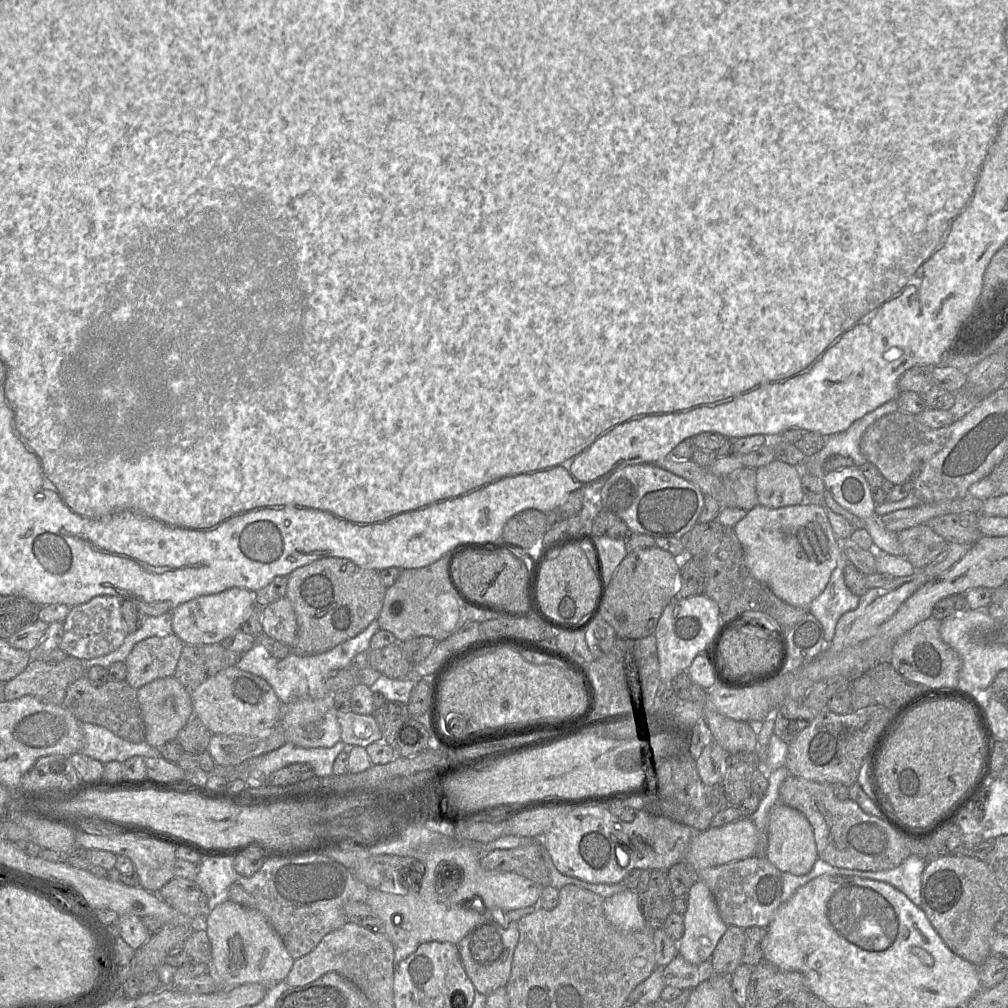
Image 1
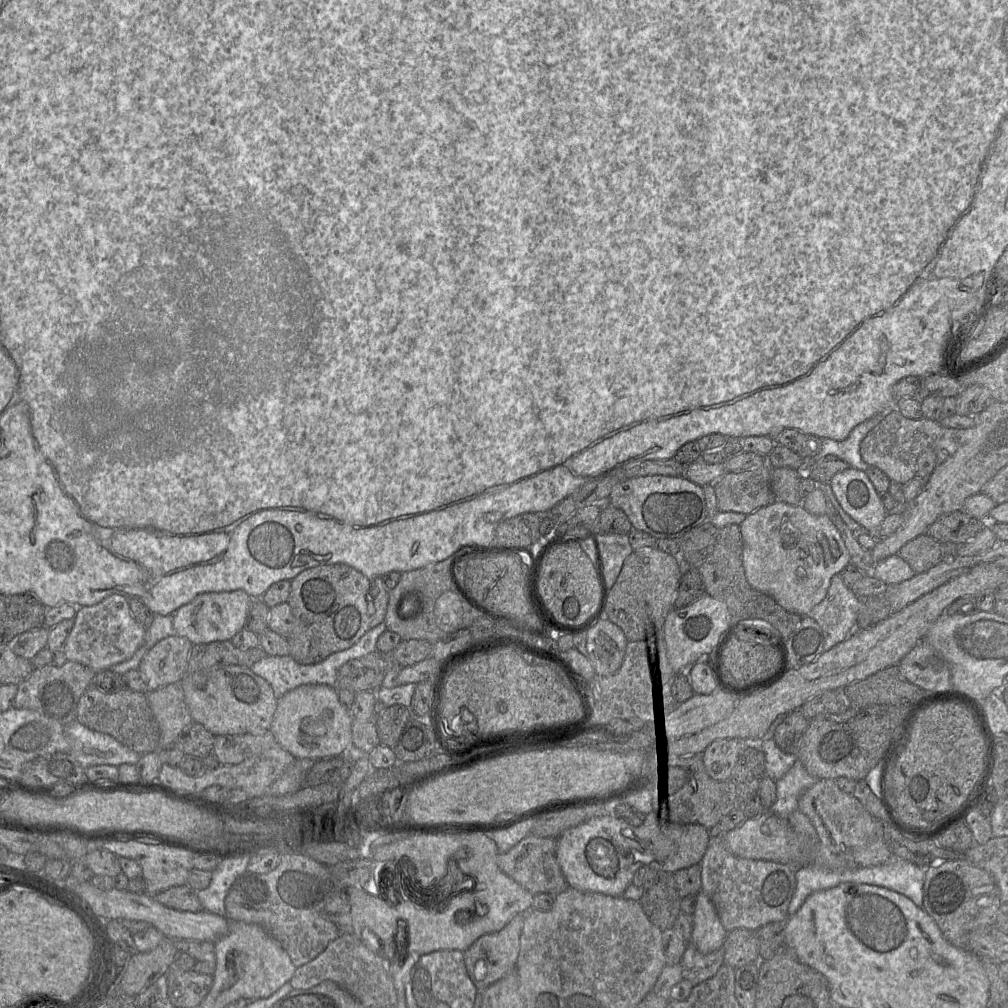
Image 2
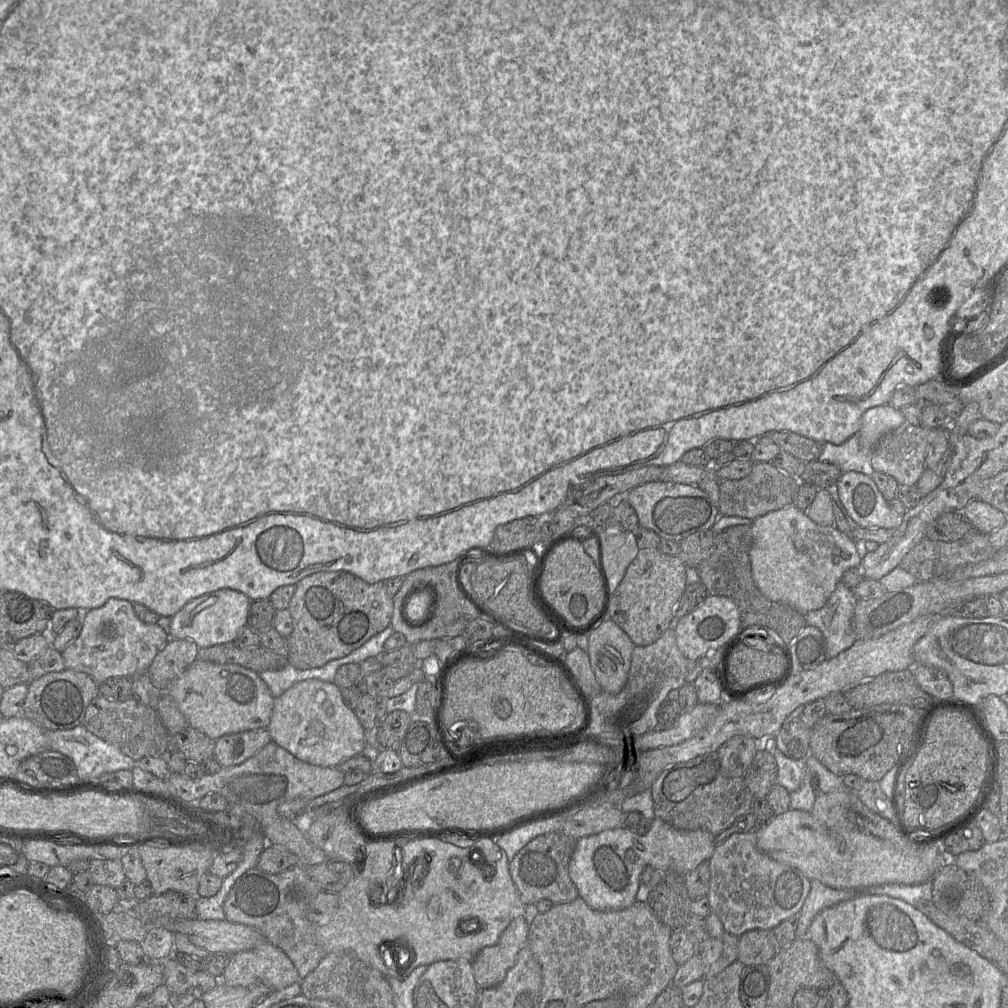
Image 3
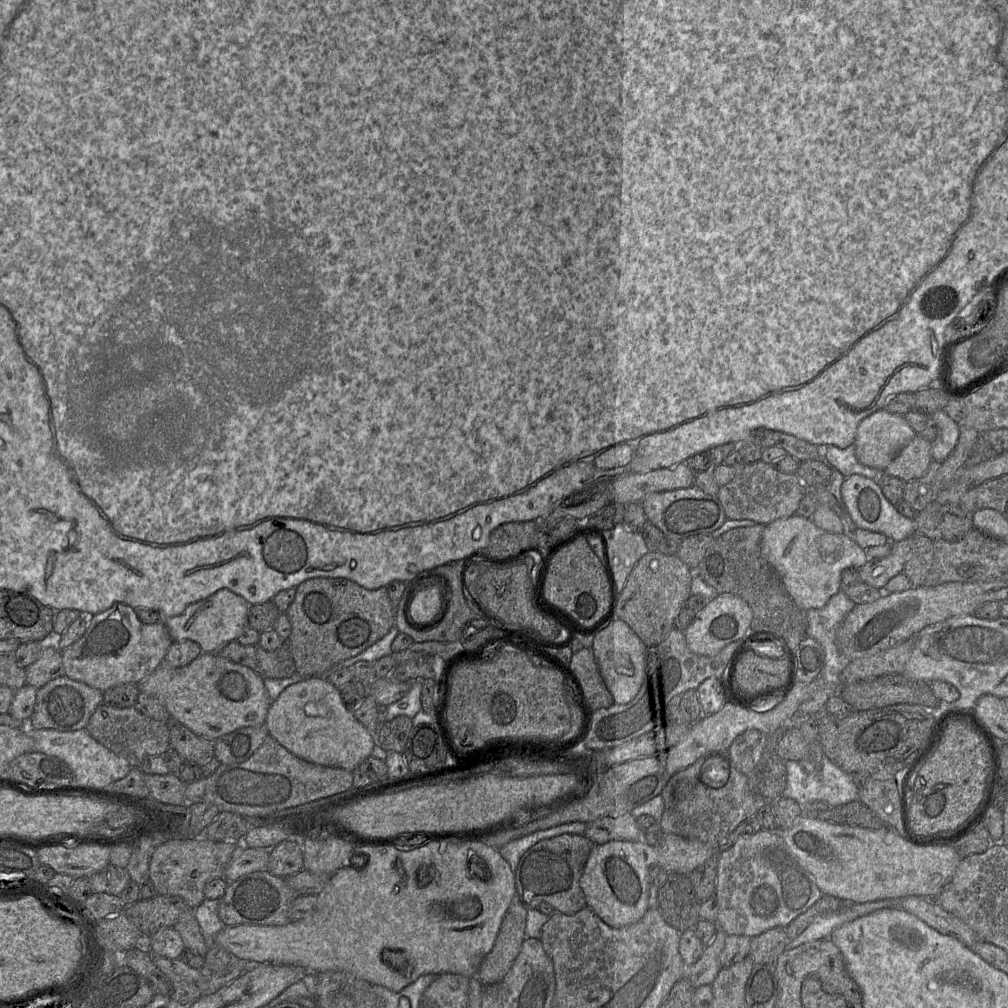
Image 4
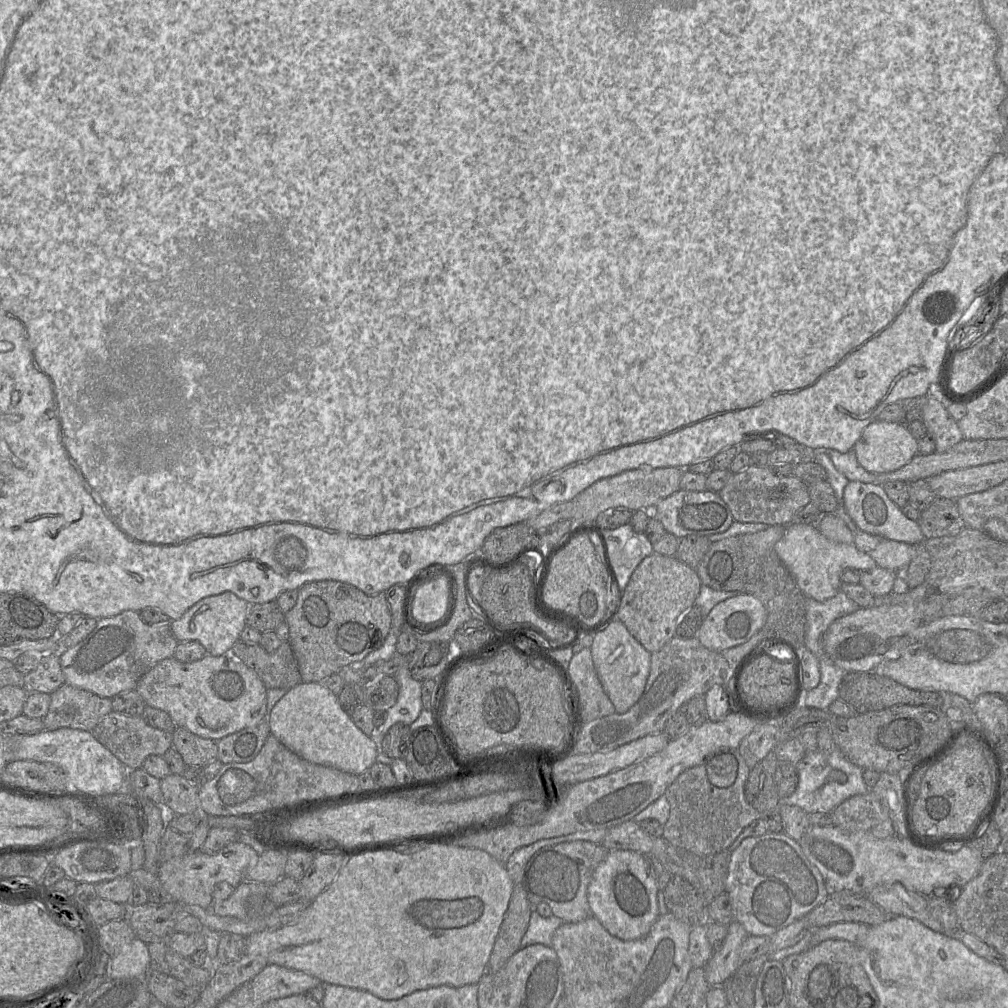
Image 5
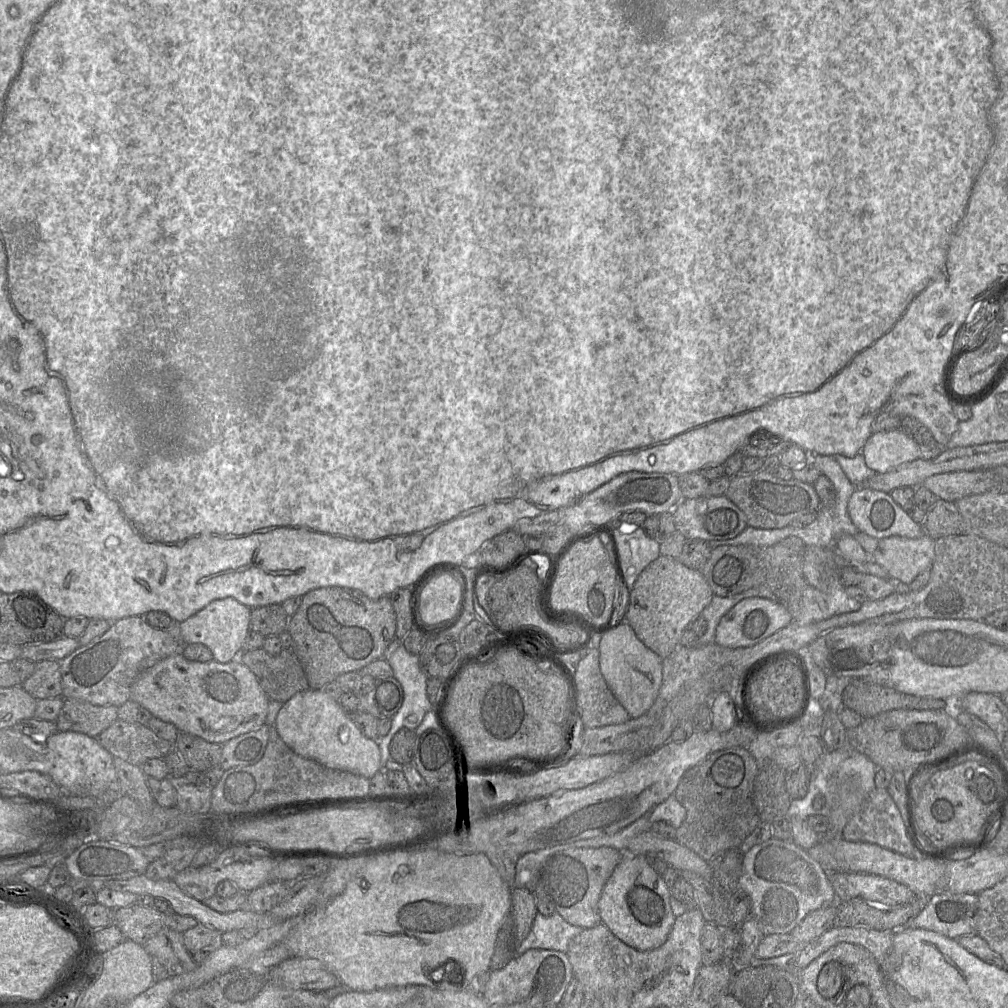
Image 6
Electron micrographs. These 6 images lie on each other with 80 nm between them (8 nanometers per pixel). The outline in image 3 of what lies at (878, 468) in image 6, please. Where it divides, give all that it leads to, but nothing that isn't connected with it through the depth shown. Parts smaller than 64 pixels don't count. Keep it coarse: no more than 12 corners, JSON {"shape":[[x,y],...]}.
{"shape":[[890,404],[864,412],[859,442],[871,451],[887,433],[906,422]]}

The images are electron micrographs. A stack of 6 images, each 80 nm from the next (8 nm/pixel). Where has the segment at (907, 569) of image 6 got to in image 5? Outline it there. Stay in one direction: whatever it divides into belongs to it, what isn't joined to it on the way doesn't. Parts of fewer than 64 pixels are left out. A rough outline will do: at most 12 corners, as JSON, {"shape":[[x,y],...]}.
{"shape":[[882,539],[868,554],[877,566],[903,574],[915,545]]}

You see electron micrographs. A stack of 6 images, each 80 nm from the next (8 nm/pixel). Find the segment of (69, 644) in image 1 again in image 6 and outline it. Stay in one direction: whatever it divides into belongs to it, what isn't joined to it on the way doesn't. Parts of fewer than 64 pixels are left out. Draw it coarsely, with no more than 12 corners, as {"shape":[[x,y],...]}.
{"shape":[[143,616],[58,661],[62,698],[121,706],[182,642]]}

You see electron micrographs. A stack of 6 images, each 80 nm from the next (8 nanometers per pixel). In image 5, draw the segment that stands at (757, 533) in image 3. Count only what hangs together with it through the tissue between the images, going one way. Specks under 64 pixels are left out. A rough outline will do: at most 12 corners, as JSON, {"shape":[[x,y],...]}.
{"shape":[[815,525],[785,526],[775,552],[806,598],[841,589],[846,568],[877,566]]}

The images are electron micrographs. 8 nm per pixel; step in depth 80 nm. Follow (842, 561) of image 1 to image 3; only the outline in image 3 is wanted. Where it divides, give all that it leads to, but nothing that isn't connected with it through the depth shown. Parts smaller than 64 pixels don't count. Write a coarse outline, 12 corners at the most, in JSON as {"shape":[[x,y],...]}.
{"shape":[[840,581],[825,605],[805,614],[834,658],[856,641],[858,599]]}

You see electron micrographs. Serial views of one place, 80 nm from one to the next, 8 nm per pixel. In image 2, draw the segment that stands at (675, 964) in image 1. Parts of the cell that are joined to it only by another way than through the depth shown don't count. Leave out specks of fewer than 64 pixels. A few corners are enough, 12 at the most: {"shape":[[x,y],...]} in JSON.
{"shape":[[688,945],[679,964],[683,980],[696,986],[724,965],[721,947],[702,954]]}

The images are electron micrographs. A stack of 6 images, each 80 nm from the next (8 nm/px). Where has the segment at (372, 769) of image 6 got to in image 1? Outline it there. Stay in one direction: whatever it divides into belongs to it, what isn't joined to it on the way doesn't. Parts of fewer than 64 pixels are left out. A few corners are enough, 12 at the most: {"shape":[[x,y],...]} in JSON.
{"shape":[[332,692],[284,705],[286,742],[329,748],[341,740]]}

